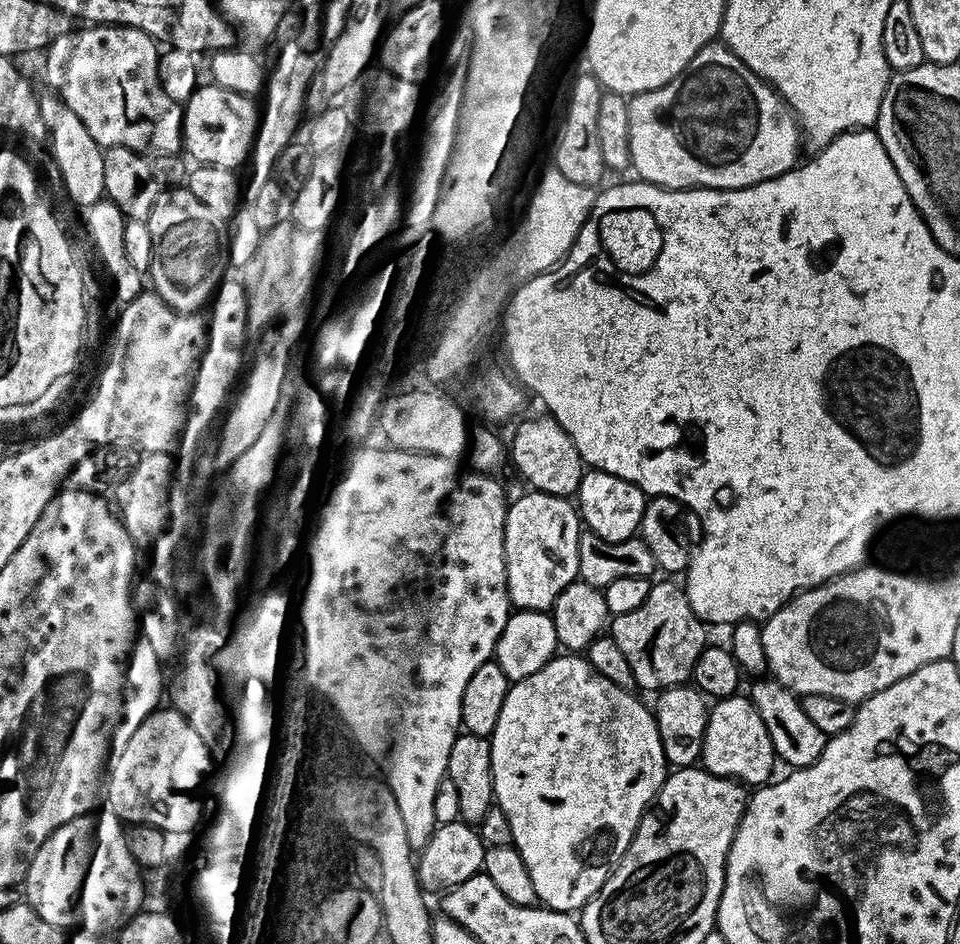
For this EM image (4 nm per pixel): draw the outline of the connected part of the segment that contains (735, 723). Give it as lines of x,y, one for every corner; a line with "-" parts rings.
747,695
725,696
711,705
699,763
705,772
726,776
745,786
763,786
773,779
772,767
778,764
778,757
770,742
766,722
762,722

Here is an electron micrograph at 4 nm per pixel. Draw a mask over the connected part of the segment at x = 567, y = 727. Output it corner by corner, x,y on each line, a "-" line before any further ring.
558,654
549,664
542,666
542,670
538,670
538,674
530,674
530,678
517,680
509,687
506,702
502,704
502,714
498,714
498,726
494,726
490,737
492,741
490,760
494,774
494,794
496,795
494,804
495,807
502,809
506,818
510,818
512,843
518,850
518,854
522,854
522,862
526,862
526,870
530,870
530,879
534,882
536,899
543,907
569,914
579,913
583,909
584,905
607,882
608,875
616,869
617,864
626,854
636,833
636,827
640,825
641,818
655,801
656,793
664,784
666,761
658,734
656,717
649,705
647,708
638,697
632,695
636,694
610,682
610,678
606,678
600,671
593,668
580,654

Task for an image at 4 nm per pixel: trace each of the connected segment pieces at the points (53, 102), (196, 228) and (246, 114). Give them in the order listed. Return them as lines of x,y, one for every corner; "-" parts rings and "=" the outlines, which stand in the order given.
48,94
52,96
39,97
40,113
42,114
42,122
46,129
46,140
52,143
52,160
56,163
56,168
60,171
60,180
64,183
64,192
73,200
74,203
80,204
81,209
86,209
94,202
105,199
104,195
104,179
102,178
102,162
104,161
104,149
98,142
94,142
94,138
90,138
90,130
86,130
86,126
82,126
82,118
78,118
78,114
74,114
74,110
70,110
70,106
66,106
66,102
62,102
59,95
=
165,187
156,195
146,223
152,247
152,261
148,267
150,277
152,276
151,291
175,312
196,312
203,309
226,276
226,248
222,243
221,225
214,214
210,214
210,210
206,210
206,206
202,206
202,202
190,194
188,187
=
211,82
201,83
196,93
183,105
183,151
188,151
196,164
239,169
249,156
256,134
258,108
252,103
253,97
226,90

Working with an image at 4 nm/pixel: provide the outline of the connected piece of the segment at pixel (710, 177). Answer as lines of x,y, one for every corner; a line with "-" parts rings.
713,42
702,46
698,54
688,64
680,75
675,76
666,86
655,88
649,92
639,92
637,96
631,97
628,101
630,110
630,140
631,140
631,167
641,181
657,184
659,188
679,190
681,188
749,188
758,182
766,182
770,178
780,176
784,172
797,167
800,156
800,140
802,144
802,129
797,117
791,108
778,93
773,90
771,84
761,76
756,76
750,66
746,66
737,56
732,53
728,45
723,42

